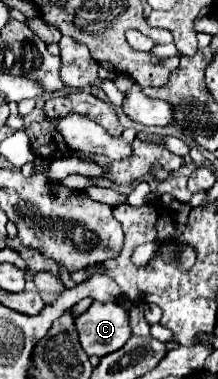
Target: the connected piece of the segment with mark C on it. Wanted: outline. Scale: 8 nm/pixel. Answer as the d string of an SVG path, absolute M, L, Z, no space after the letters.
M92 302L92 306L76 318L80 344L88 356L102 358L118 350L130 338L126 308L116 302Z

